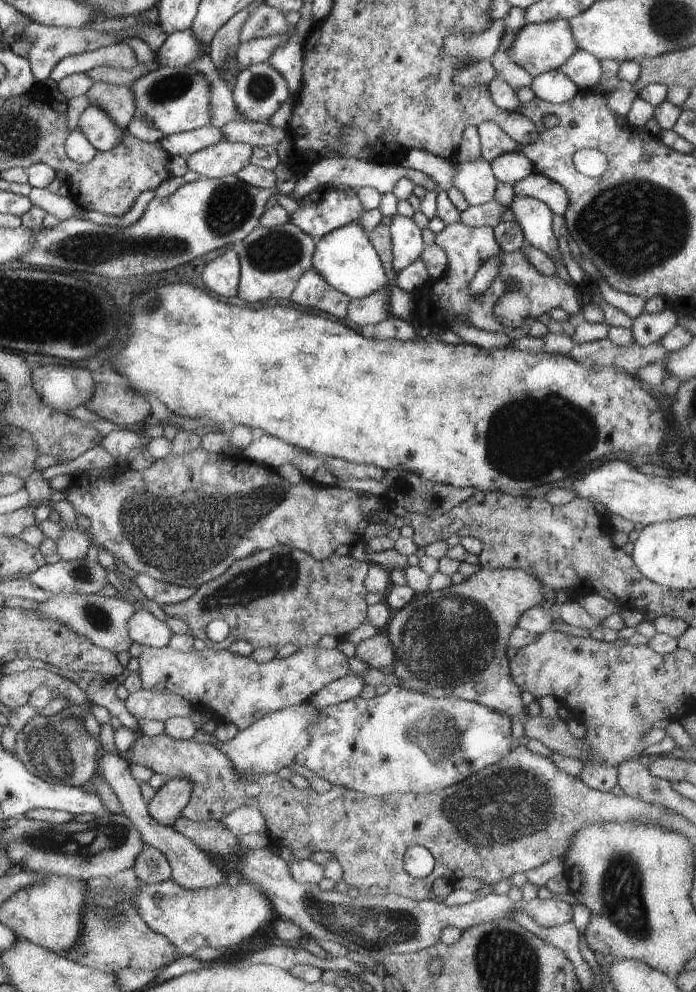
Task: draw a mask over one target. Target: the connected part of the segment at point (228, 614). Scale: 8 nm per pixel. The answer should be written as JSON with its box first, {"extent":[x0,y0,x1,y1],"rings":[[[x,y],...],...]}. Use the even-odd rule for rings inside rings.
{"extent":[159,546,368,650],"rings":[[[273,546],[233,562],[223,574],[213,580],[196,586],[195,592],[177,604],[159,605],[167,617],[182,620],[189,626],[194,638],[204,642],[205,647],[213,650],[227,649],[236,641],[243,640],[255,648],[279,650],[281,646],[291,644],[300,648],[316,646],[325,634],[342,638],[348,632],[366,623],[366,602],[364,587],[368,561],[357,561],[349,554],[337,556],[334,553],[323,560],[313,560],[309,554],[288,546]],[[211,620],[223,620],[228,626],[228,635],[220,642],[209,640],[205,636],[205,626]]]}

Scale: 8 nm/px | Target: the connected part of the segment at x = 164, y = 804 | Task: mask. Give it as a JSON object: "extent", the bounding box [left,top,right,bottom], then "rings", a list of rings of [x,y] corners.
{"extent":[147,778,191,827],"rings":[[[189,778],[167,780],[163,786],[155,790],[147,804],[147,814],[163,826],[171,827],[173,820],[179,817],[180,810],[187,804],[191,792]]]}

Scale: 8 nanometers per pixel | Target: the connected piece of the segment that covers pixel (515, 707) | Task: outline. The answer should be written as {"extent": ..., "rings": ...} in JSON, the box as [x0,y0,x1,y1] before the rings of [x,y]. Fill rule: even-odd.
{"extent":[384,568,541,717],"rings":[[[496,568],[479,569],[465,581],[446,589],[414,595],[411,600],[389,618],[384,633],[392,644],[393,666],[391,672],[397,678],[397,687],[426,694],[428,697],[458,698],[476,702],[508,717],[525,715],[521,690],[513,682],[505,657],[509,632],[516,627],[522,612],[539,605],[541,582],[525,570]]]}

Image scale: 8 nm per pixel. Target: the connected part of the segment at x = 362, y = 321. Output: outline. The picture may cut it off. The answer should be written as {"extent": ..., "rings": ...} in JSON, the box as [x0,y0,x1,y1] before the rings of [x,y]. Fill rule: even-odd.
{"extent":[345,287,391,326],"rings":[[[386,287],[375,290],[373,294],[361,299],[349,299],[345,318],[359,326],[374,325],[391,316],[386,299]]]}

